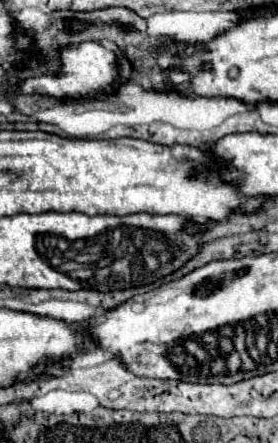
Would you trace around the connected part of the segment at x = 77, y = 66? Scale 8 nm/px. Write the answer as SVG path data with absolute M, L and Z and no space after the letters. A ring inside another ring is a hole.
M83 42L83 44L65 46L63 52L61 52L61 62L63 62L61 74L29 78L19 86L19 90L25 92L25 94L39 92L39 94L51 94L51 96L57 96L57 98L73 98L75 100L75 98L91 96L99 90L109 90L115 84L117 74L119 74L115 54L99 42Z

